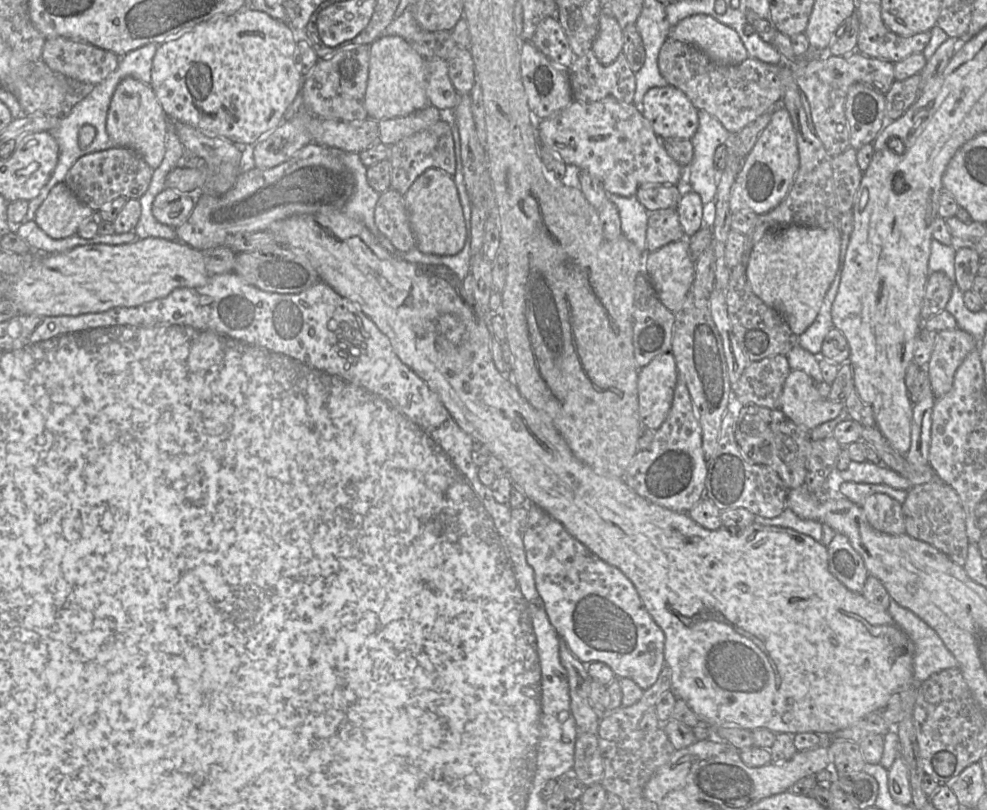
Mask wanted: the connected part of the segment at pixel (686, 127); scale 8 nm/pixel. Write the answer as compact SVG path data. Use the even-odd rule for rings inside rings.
M674 86L650 88L642 102L642 114L660 139L692 139L699 120L698 109Z

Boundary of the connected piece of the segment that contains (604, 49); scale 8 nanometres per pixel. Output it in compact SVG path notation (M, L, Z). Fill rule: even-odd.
M600 14L597 36L591 46L602 65L612 64L623 48L623 29L613 15Z

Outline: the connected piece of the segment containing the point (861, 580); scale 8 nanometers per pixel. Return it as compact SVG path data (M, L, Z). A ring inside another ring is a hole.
M836 533L827 546L827 550L830 572L849 590L861 593L869 573L862 556L853 548L848 537L844 534Z

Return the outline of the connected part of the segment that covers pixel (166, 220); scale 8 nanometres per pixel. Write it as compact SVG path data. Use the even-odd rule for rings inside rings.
M164 188L154 199L152 213L162 224L177 228L192 213L196 204L196 195Z

